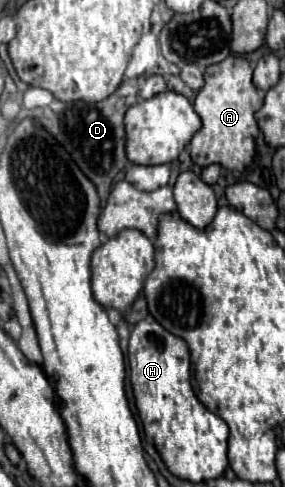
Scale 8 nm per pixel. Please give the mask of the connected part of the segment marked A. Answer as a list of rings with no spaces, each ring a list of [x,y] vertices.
[[[228,55],[222,63],[214,63],[204,71],[204,87],[194,99],[194,111],[202,119],[202,129],[190,141],[192,161],[200,167],[220,163],[224,169],[242,171],[252,163],[256,153],[256,137],[260,135],[254,111],[262,105],[264,93],[252,83],[252,67],[242,55]]]

